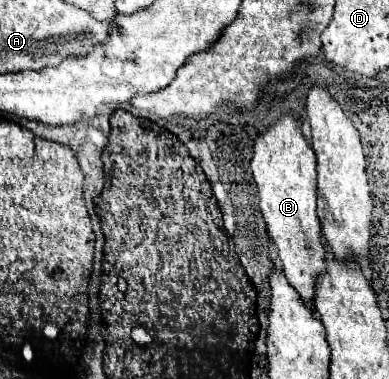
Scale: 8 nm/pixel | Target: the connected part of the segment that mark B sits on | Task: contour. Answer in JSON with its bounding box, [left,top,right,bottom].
[250,114,326,306]

